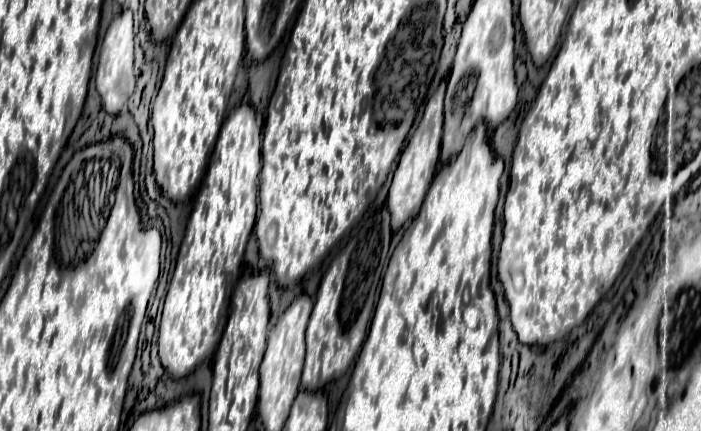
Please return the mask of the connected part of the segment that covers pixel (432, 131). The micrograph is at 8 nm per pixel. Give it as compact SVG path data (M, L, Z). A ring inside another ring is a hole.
M442 81L436 89L436 93L428 99L424 115L416 127L416 131L412 133L406 149L400 155L398 167L394 171L392 177L392 185L388 191L388 211L392 215L392 229L398 229L404 225L404 221L414 219L420 211L422 199L430 187L430 181L436 173L436 163L438 163L438 155L440 155L440 137L442 137L442 101L444 101L444 89L446 89L446 81Z

